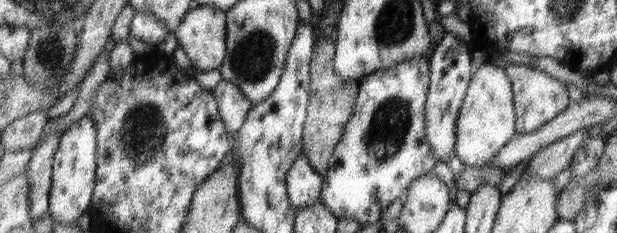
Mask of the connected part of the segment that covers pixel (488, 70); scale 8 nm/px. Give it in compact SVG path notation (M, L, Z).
M488 58L472 76L466 102L458 116L457 157L466 166L475 168L492 164L492 158L519 133L517 120L514 88L505 66L495 66Z

